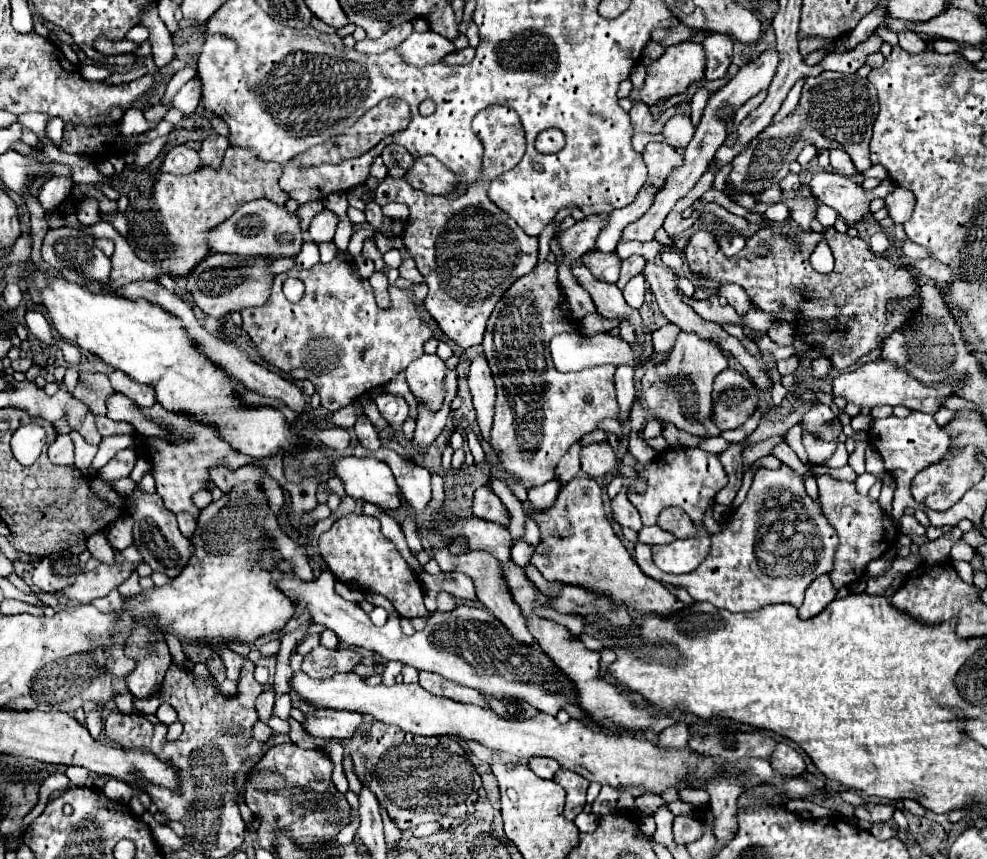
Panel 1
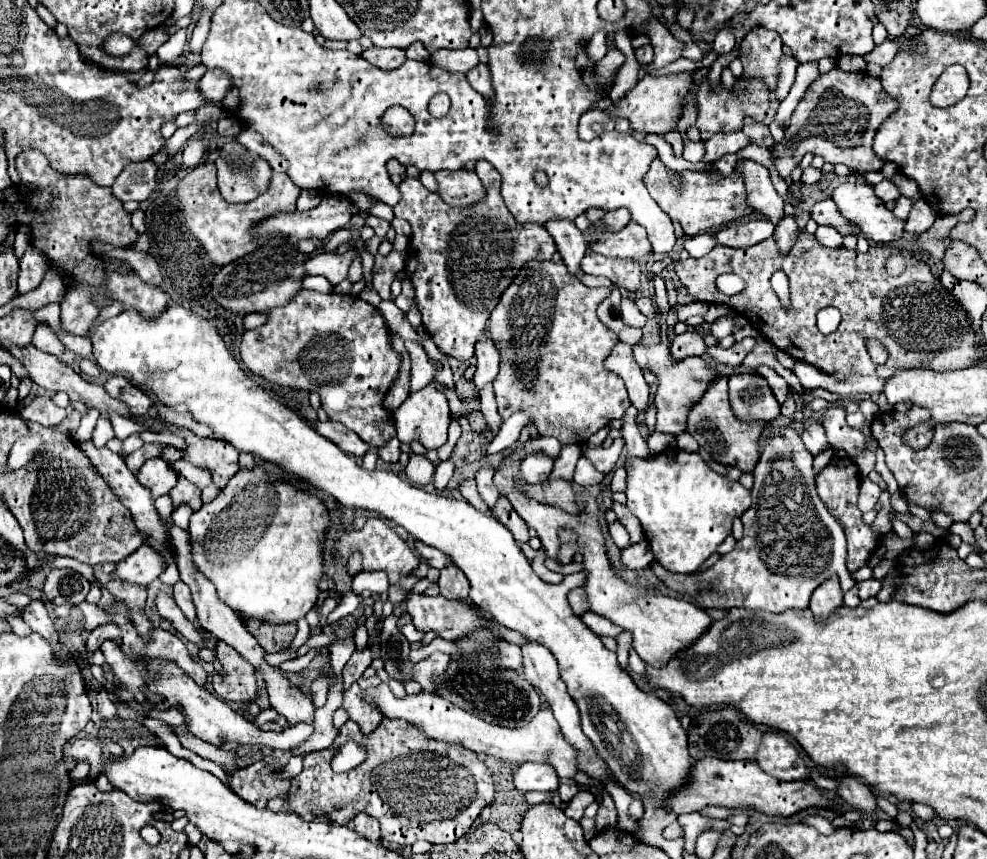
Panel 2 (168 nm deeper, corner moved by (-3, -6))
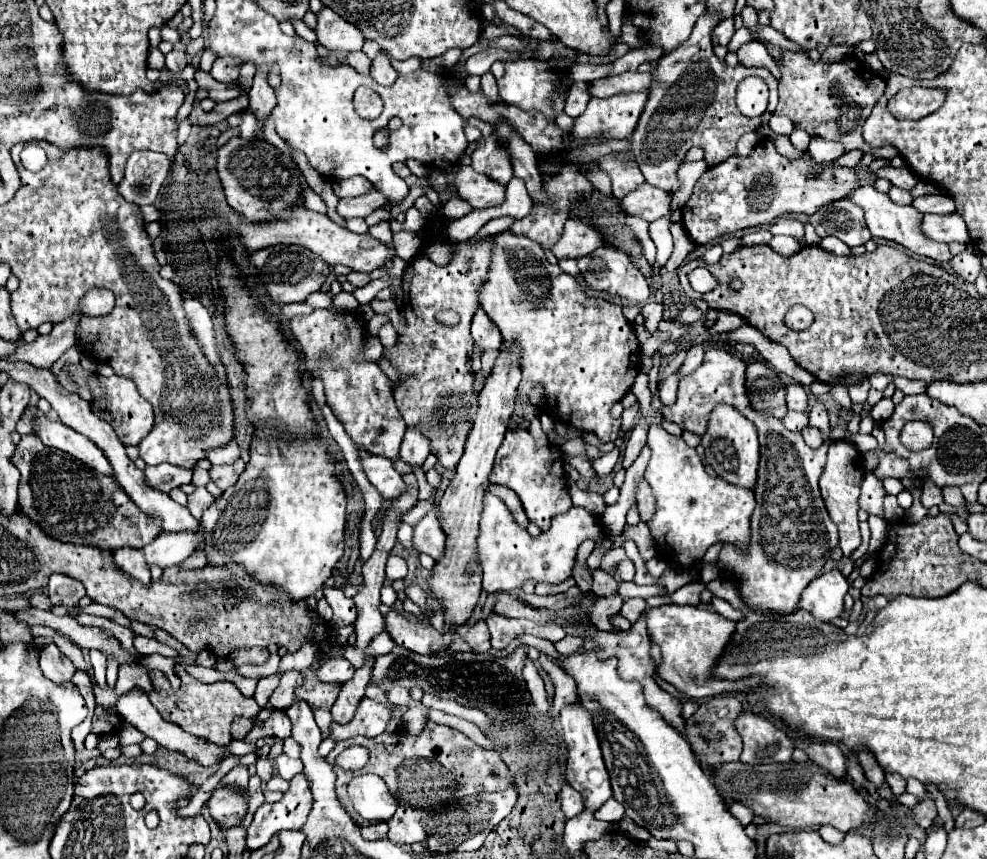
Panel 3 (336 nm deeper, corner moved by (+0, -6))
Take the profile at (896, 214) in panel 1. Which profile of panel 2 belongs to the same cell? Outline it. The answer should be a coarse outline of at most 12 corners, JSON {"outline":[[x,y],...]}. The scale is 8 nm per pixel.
{"outline":[[925,199],[913,203],[905,229],[921,235],[933,227],[935,209]]}

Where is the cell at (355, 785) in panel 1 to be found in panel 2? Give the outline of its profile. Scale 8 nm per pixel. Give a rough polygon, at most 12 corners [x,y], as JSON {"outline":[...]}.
{"outline":[[359,813],[353,821],[363,839],[377,843],[381,839],[379,823]]}

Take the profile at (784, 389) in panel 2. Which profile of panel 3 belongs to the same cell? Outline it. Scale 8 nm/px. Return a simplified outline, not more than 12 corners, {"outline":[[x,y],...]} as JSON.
{"outline":[[786,385],[792,411],[806,411],[808,395],[802,385]]}

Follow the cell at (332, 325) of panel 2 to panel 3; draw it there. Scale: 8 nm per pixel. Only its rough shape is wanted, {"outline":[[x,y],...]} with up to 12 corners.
{"outline":[[362,313],[288,325],[352,441],[398,459],[406,423]]}

